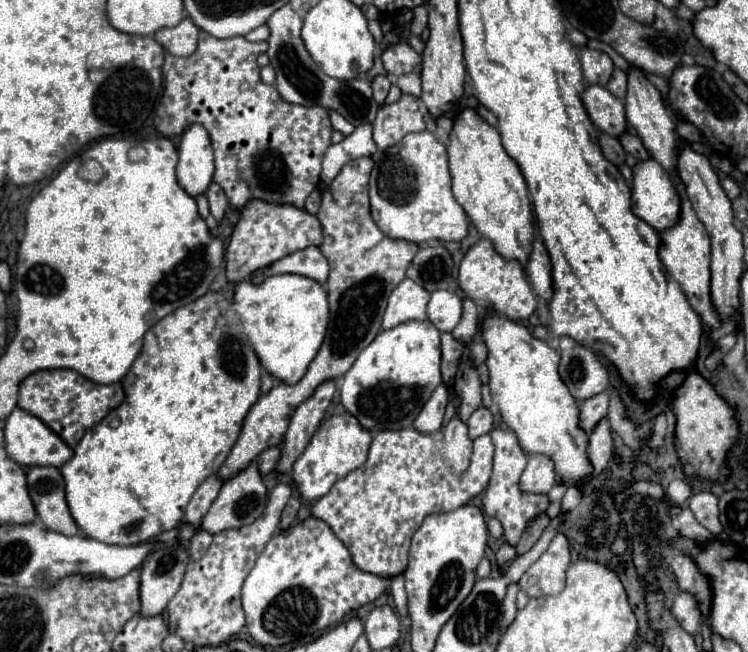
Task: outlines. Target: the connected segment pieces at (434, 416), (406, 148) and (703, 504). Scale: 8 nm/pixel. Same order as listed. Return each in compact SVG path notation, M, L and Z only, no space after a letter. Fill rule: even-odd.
M439 385L435 389L435 393L431 395L431 399L425 403L425 407L421 409L421 413L417 415L413 427L421 433L433 433L439 431L443 425L443 417L445 417L445 409L447 409L447 401L449 401L449 391L445 385Z
M409 133L401 143L375 155L375 167L369 181L371 215L377 227L393 237L413 243L439 239L461 241L467 237L469 219L451 193L451 175L447 169L447 151L433 133Z
M695 493L689 497L689 509L693 511L695 519L709 529L713 535L723 533L721 521L719 521L719 509L717 509L717 497L713 493Z

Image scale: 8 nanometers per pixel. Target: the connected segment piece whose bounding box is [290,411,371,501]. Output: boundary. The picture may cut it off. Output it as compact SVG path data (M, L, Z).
M351 413L331 415L325 423L319 425L305 453L295 461L292 467L291 480L299 495L307 501L315 501L323 497L335 481L343 479L353 469L361 467L367 461L367 449L371 445L371 431L361 427L359 419Z

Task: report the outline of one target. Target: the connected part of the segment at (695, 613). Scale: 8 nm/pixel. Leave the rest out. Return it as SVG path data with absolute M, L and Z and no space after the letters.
M679 593L673 601L671 607L673 617L677 619L677 623L681 625L681 629L685 629L689 635L695 635L699 631L699 621L701 621L701 613L697 609L695 597L689 593Z

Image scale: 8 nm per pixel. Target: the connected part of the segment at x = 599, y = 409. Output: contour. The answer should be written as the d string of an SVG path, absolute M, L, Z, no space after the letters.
M607 391L585 399L579 407L579 427L585 433L593 431L593 427L597 427L597 423L607 415L607 407L609 407L609 393Z

